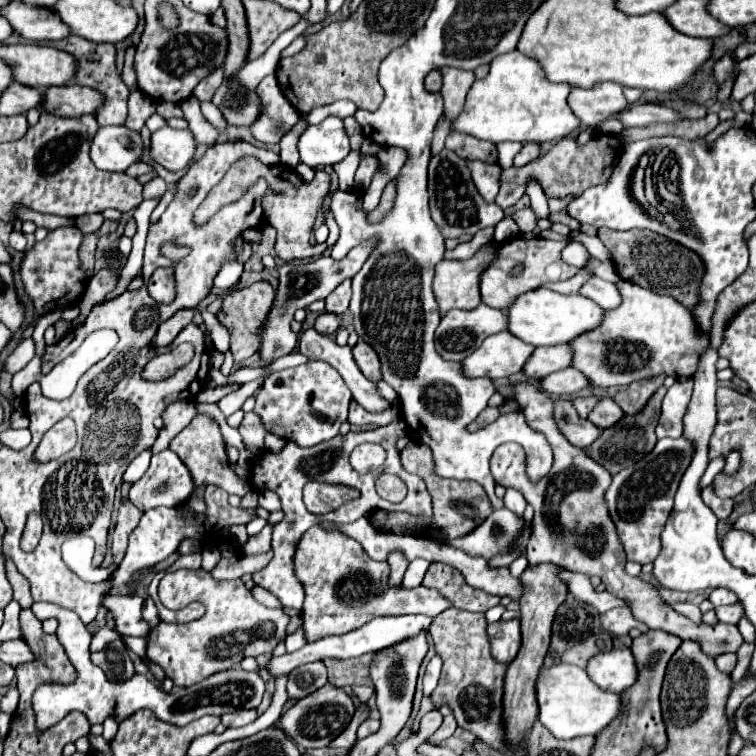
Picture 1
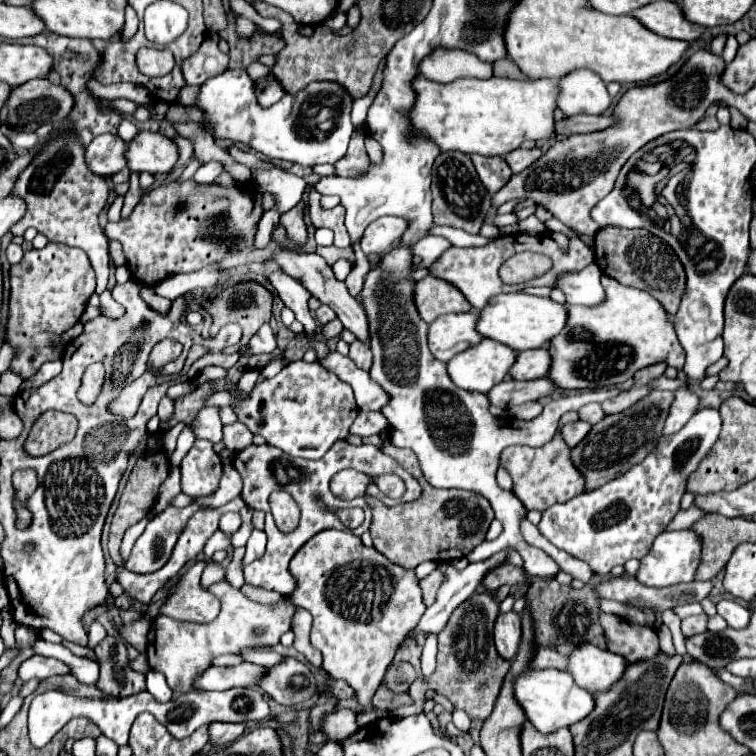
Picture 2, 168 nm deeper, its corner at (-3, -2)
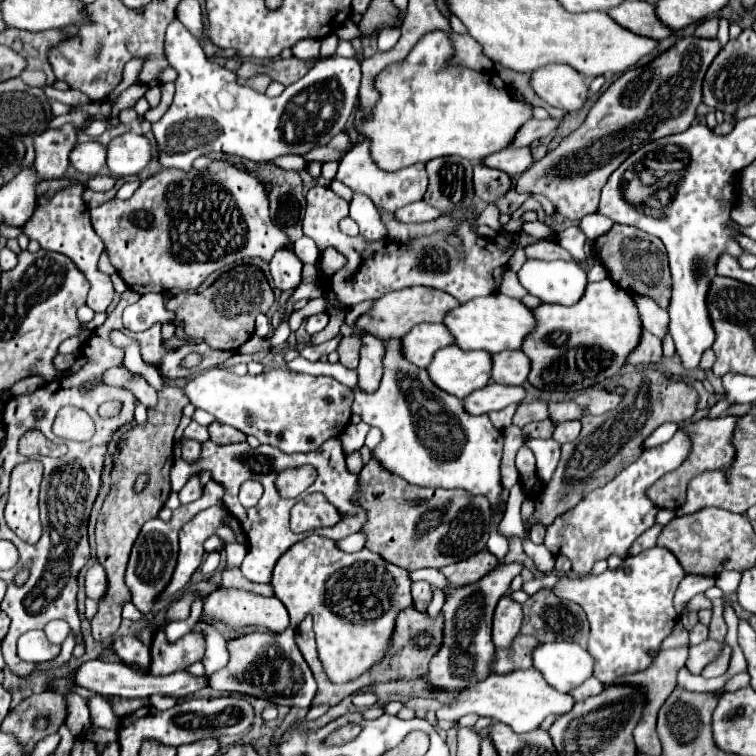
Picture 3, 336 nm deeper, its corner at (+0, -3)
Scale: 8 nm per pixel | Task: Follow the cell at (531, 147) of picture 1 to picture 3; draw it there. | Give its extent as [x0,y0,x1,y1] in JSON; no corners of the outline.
[482,148,532,176]

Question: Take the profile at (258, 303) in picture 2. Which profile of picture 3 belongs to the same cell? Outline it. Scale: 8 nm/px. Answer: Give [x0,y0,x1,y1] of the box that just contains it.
[166,264,274,350]

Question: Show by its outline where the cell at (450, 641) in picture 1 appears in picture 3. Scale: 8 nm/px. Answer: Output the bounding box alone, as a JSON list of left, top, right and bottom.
[428,562,524,690]

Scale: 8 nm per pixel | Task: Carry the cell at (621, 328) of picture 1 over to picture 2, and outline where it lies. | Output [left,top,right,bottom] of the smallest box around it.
[549,275,685,389]

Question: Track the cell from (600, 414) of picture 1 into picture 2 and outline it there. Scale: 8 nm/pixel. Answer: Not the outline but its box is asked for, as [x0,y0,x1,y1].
[579,403,605,425]

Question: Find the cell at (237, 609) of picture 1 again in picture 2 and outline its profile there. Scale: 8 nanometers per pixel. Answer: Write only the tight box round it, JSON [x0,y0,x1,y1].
[149,581,295,693]

